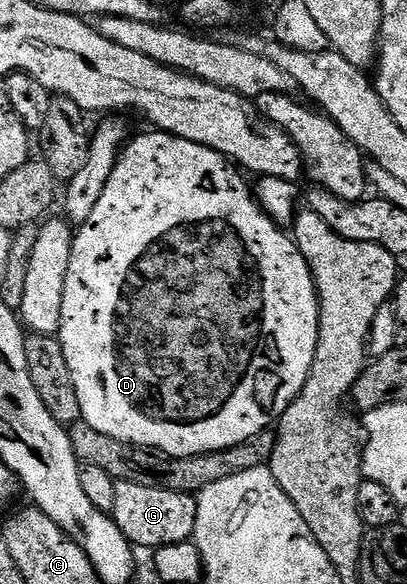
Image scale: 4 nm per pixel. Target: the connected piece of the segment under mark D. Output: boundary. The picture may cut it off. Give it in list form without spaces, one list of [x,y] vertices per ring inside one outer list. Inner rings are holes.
[[[148,131],[143,133],[142,136],[135,137],[134,140],[132,137],[121,149],[117,164],[111,170],[111,178],[107,178],[107,186],[103,186],[103,194],[99,194],[99,203],[95,205],[91,218],[87,218],[87,222],[83,222],[76,229],[73,237],[71,266],[67,266],[67,286],[63,286],[63,318],[61,319],[59,339],[63,346],[63,354],[67,358],[67,366],[71,370],[71,378],[75,382],[75,394],[79,394],[81,419],[87,421],[91,430],[99,430],[99,434],[107,434],[123,446],[151,448],[154,452],[166,452],[168,456],[187,458],[188,456],[219,452],[233,446],[239,446],[243,442],[255,438],[260,432],[270,431],[276,425],[281,415],[287,410],[287,406],[291,406],[293,399],[301,393],[307,378],[311,374],[311,366],[315,362],[315,350],[319,342],[319,302],[317,301],[317,288],[313,284],[311,270],[307,266],[303,254],[297,249],[297,244],[292,235],[284,227],[278,227],[276,222],[260,207],[254,189],[251,184],[249,186],[248,182],[244,180],[246,177],[224,156],[219,155],[218,152],[207,146],[187,142],[183,138],[172,136],[166,132]]]

